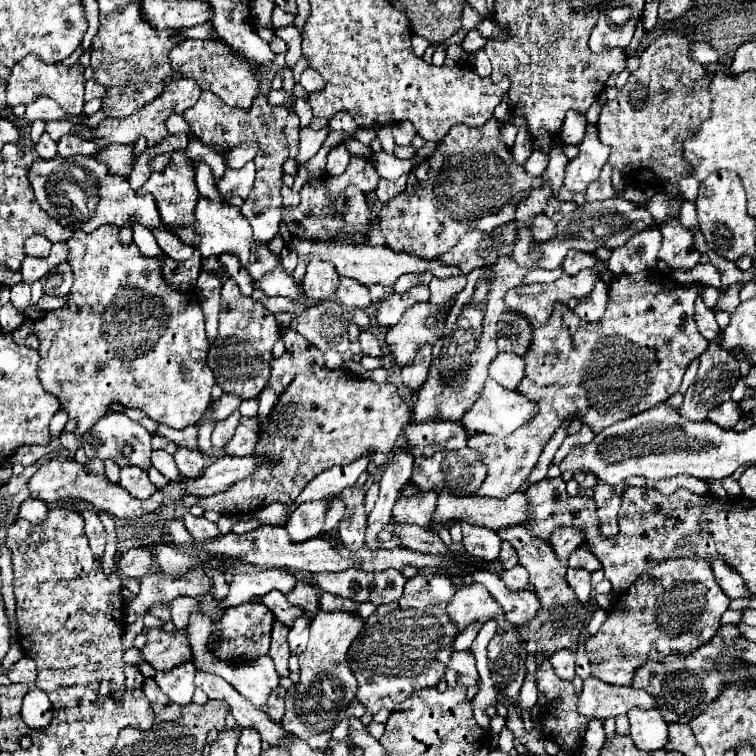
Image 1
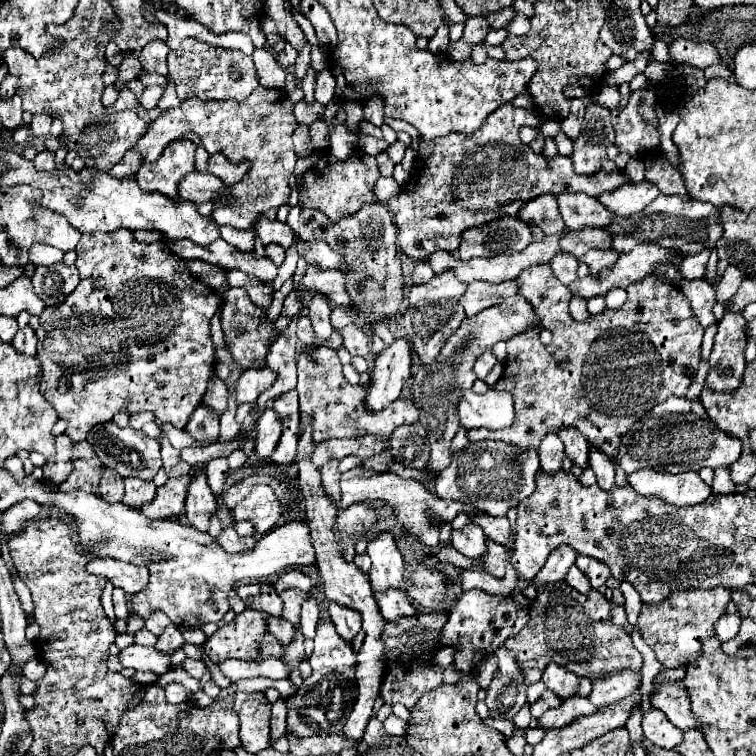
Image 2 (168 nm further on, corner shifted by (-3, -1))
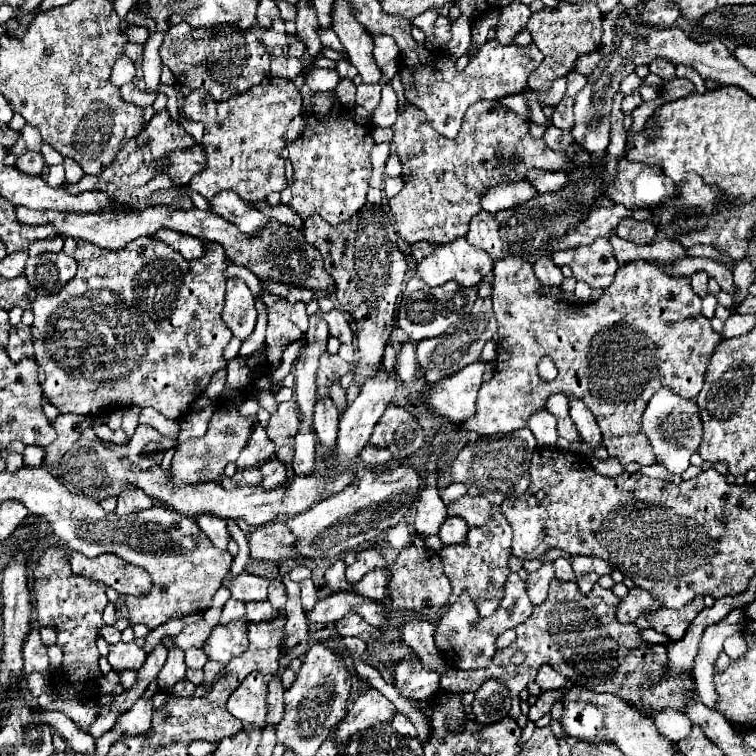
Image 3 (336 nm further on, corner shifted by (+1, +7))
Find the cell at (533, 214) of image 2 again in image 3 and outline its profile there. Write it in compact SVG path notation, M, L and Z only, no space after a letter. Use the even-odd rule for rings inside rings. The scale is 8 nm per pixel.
M517 181L517 183L503 183L497 187L491 187L487 195L481 199L483 211L497 213L505 209L515 209L519 205L525 205L527 201L535 199L539 191L529 181Z

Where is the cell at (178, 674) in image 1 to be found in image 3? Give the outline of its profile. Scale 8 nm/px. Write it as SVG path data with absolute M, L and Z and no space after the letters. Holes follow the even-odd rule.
M187 649L185 663L189 669L203 669L203 665L207 663L207 655L203 653L203 649Z

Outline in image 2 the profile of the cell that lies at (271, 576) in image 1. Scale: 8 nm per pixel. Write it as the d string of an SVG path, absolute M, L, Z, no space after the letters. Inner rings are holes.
M293 569L293 571L287 571L281 575L281 579L273 585L275 591L285 591L285 589L301 589L301 591L309 591L311 589L311 579L309 575L305 575L303 571L299 569Z

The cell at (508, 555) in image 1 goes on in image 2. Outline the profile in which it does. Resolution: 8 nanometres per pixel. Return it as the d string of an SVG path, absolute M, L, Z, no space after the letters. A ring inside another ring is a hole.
M487 541L487 555L481 557L485 571L489 571L493 577L503 577L505 575L505 557L507 551L499 543Z

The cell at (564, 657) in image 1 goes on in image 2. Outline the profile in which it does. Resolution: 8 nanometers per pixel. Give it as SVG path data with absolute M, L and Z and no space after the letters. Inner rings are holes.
M549 663L547 669L545 669L545 673L543 673L543 679L541 679L541 681L543 681L545 687L551 689L557 697L569 699L569 697L573 697L575 691L577 691L579 677L573 675L573 673L569 673L569 671L565 671L565 669L559 667L557 663Z

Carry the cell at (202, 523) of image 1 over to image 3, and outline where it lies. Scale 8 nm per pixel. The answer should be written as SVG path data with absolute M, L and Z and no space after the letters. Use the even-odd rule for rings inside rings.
M279 519L263 527L257 527L249 539L251 559L285 561L291 555L291 547L293 547L293 535Z

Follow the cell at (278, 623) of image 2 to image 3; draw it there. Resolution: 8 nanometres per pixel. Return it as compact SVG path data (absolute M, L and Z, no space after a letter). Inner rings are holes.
M247 603L247 621L271 621L277 617L277 611L265 603Z

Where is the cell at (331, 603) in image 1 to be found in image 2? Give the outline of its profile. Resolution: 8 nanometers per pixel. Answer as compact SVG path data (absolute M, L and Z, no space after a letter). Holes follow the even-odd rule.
M337 603L329 605L329 615L337 627L337 633L351 643L359 631L361 631L361 615L357 615L357 611L349 611L345 607L337 607Z

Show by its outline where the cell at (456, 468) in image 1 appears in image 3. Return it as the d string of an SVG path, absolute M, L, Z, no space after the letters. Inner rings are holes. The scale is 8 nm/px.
M527 427L507 435L497 433L479 437L459 451L451 465L451 479L455 483L465 483L469 495L485 495L493 505L501 505L509 495L521 495L529 489L529 459L533 451L537 451L537 441Z

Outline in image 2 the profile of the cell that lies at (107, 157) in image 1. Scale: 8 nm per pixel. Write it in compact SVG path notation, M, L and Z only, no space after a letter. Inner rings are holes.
M257 87L247 103L237 101L201 101L187 99L179 107L163 111L157 117L149 131L135 145L143 153L143 161L153 161L161 155L167 141L183 137L183 131L193 131L203 139L203 145L209 153L223 153L233 163L249 161L251 169L245 177L229 187L229 195L233 199L217 201L211 217L219 225L233 225L237 229L251 229L253 215L269 215L269 219L277 217L277 209L289 199L289 183L287 179L293 173L297 163L291 135L297 129L297 119L293 115L293 103L287 99L287 93L281 89Z

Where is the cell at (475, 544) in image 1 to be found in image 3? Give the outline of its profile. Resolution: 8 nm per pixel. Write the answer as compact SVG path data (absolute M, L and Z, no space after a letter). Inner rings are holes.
M447 517L447 519L445 519L445 523L441 525L441 531L439 531L439 539L443 541L443 545L461 543L461 539L465 539L467 531L469 531L469 525L465 523L465 519Z

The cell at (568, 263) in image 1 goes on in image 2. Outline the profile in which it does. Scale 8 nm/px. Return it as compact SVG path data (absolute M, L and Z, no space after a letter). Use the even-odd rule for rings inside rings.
M571 253L557 255L557 259L553 259L553 263L551 263L551 269L553 269L553 275L563 285L569 285L571 281L577 279L577 259Z

